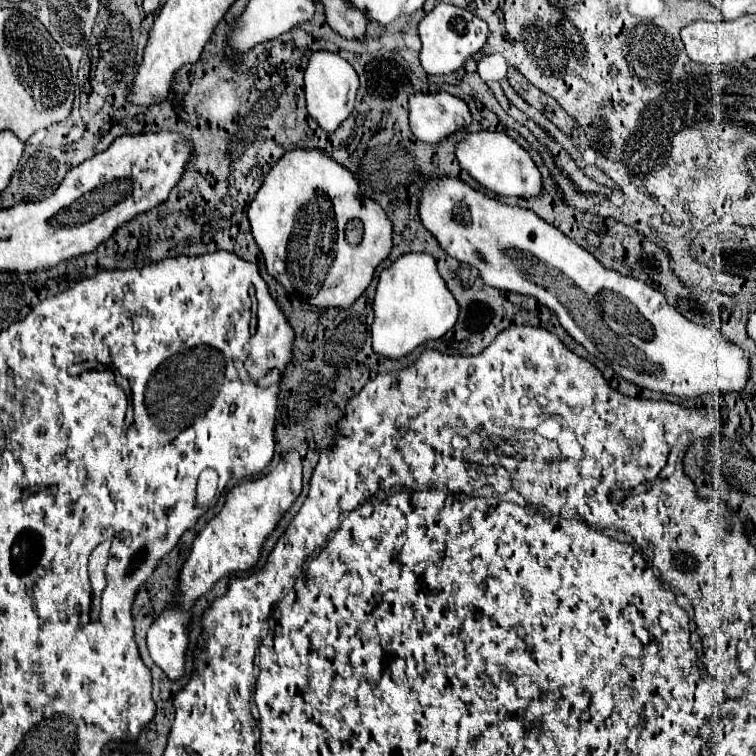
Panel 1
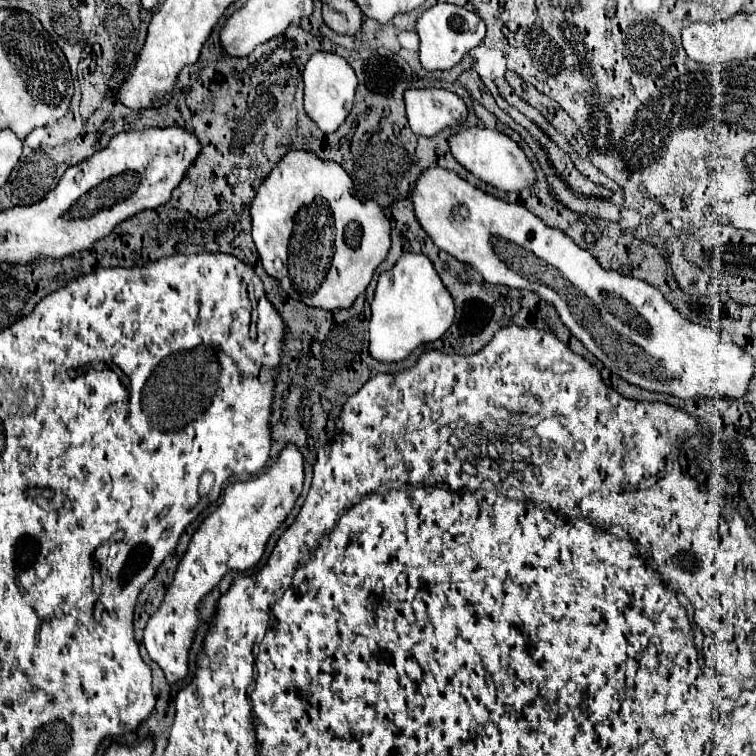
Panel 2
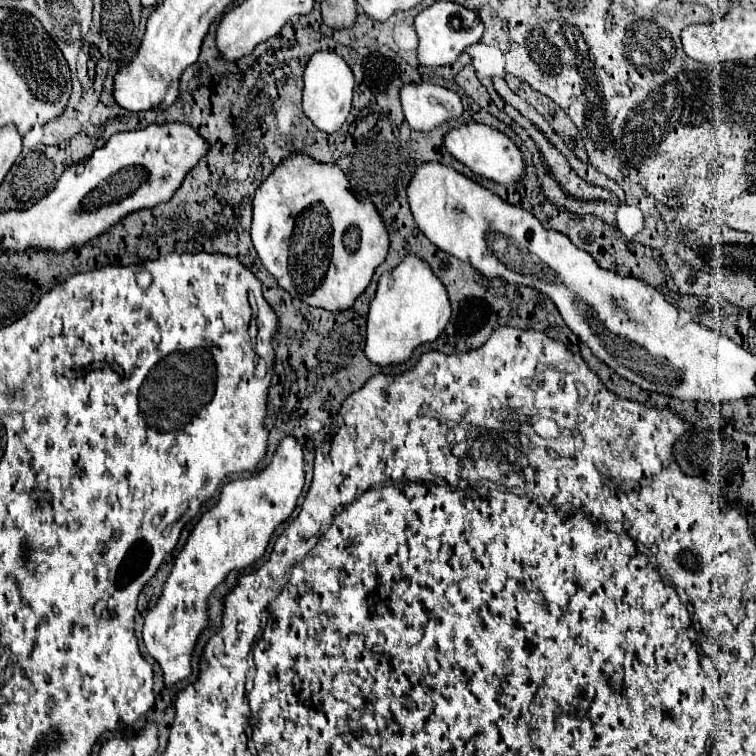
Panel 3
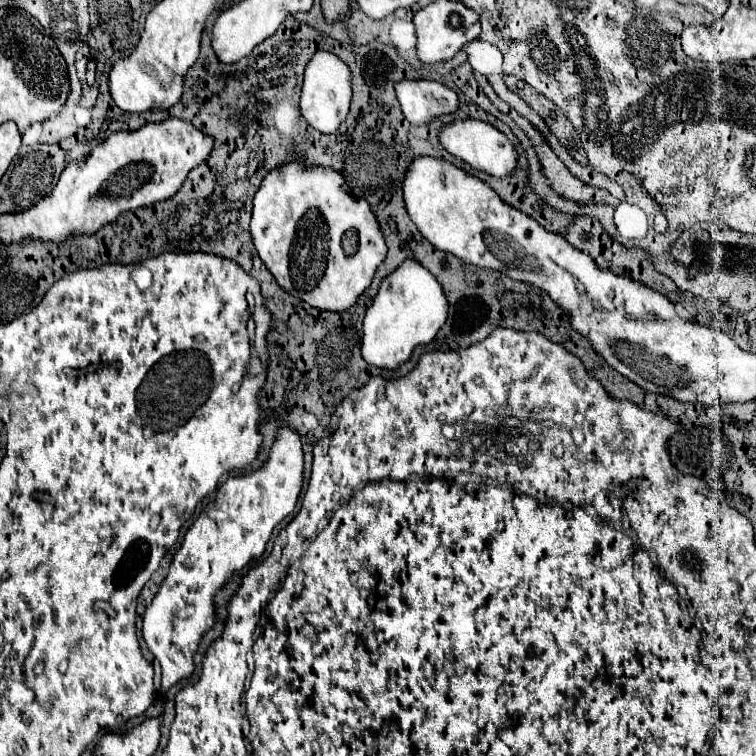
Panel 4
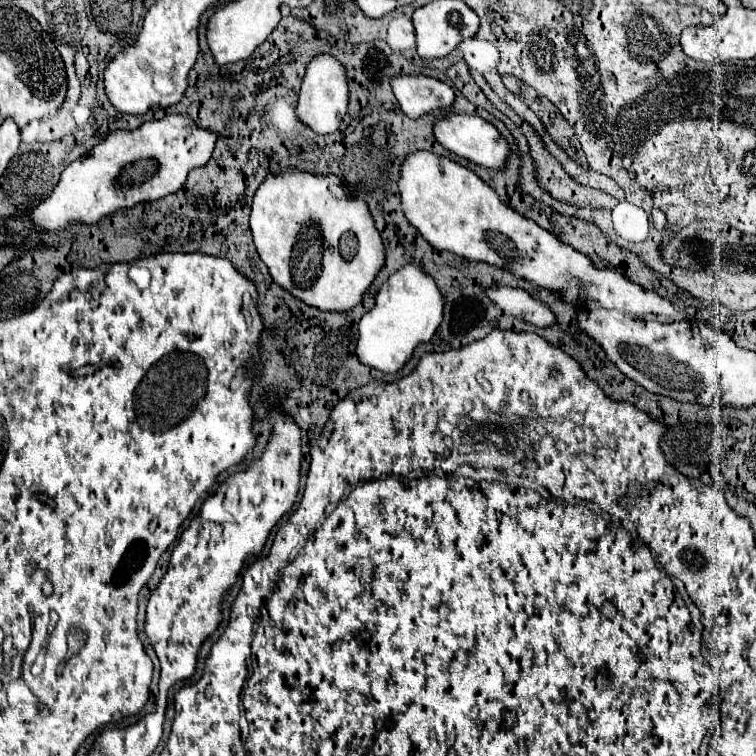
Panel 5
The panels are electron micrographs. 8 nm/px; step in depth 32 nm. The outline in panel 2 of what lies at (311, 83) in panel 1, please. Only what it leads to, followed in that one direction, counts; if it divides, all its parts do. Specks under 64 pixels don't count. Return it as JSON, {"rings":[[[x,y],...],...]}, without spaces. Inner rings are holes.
{"rings":[[[316,52],[310,56],[304,68],[304,108],[306,114],[324,132],[334,132],[350,114],[354,104],[354,94],[358,88],[358,78],[352,66],[334,52]]]}

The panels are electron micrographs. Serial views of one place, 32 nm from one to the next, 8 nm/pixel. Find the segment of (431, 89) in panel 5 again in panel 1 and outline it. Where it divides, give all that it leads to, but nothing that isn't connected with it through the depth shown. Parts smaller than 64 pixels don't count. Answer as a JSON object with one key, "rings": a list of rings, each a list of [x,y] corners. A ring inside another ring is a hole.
{"rings":[[[448,92],[410,96],[410,128],[420,142],[438,146],[440,140],[452,138],[454,134],[466,130],[470,124],[472,124],[472,114],[468,110],[468,104]]]}

